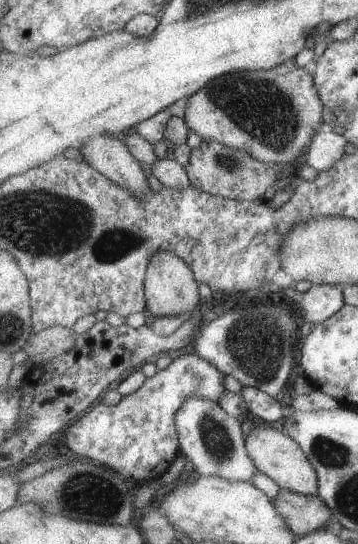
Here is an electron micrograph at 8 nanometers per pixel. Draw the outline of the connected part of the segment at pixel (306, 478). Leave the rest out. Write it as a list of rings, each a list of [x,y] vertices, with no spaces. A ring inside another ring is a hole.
[[[254,427],[246,438],[249,456],[257,468],[271,478],[283,491],[318,495],[320,483],[316,469],[309,462],[303,448],[292,436],[280,431],[279,427]]]

